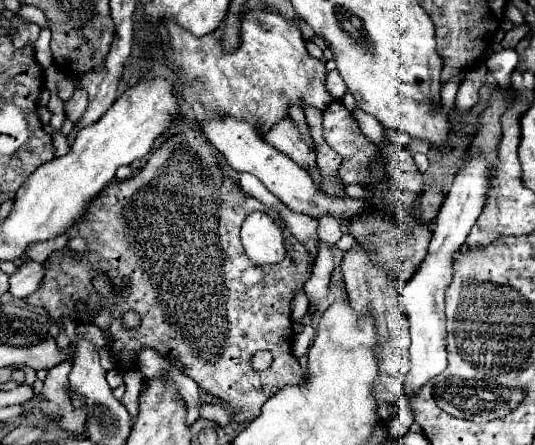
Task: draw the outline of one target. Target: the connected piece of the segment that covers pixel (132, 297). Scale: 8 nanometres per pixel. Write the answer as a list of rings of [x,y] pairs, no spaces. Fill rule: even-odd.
[[[193,127],[183,131],[179,137],[169,137],[155,153],[149,155],[139,173],[133,173],[125,181],[109,183],[97,195],[97,201],[93,201],[93,205],[89,207],[91,209],[85,211],[85,217],[79,223],[73,223],[69,231],[65,231],[69,239],[85,239],[89,247],[83,253],[75,253],[69,247],[53,253],[43,263],[45,275],[39,289],[33,295],[25,297],[25,303],[43,307],[57,323],[57,327],[61,327],[61,317],[91,323],[103,309],[101,295],[93,287],[93,279],[97,275],[105,275],[113,287],[113,293],[121,293],[121,279],[129,277],[133,285],[123,291],[125,299],[121,309],[137,311],[143,321],[139,329],[119,329],[123,311],[113,307],[109,333],[113,337],[111,357],[117,363],[117,371],[125,373],[137,369],[137,351],[143,347],[151,347],[163,357],[173,357],[173,361],[177,361],[177,369],[189,375],[205,393],[225,401],[233,413],[233,423],[251,423],[255,417],[259,417],[263,403],[273,397],[273,393],[287,385],[305,383],[305,373],[291,353],[295,333],[289,303],[293,291],[303,287],[311,275],[307,249],[291,233],[283,231],[285,259],[275,265],[265,265],[267,277],[261,281],[241,279],[243,271],[255,267],[239,239],[243,219],[253,211],[263,211],[279,225],[283,223],[263,203],[245,195],[223,173],[223,169],[219,169],[219,153],[199,129]],[[75,255],[79,255],[81,261],[73,261]],[[255,351],[269,351],[273,355],[273,365],[259,373],[253,371],[249,361]]]

